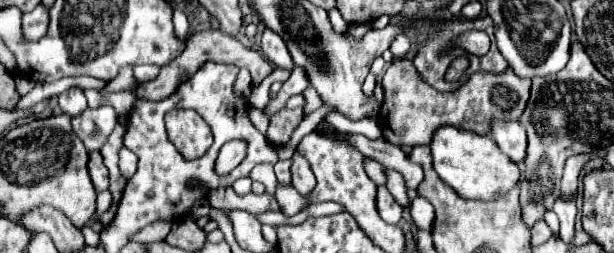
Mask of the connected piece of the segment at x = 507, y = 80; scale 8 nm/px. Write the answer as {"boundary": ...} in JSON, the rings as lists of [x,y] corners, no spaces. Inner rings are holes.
{"boundary":[[[395,60],[383,74],[385,102],[379,112],[383,138],[395,146],[431,144],[431,136],[441,126],[455,126],[475,134],[489,134],[495,120],[519,120],[531,90],[529,78],[519,78],[511,68],[503,74],[477,72],[455,92],[439,92],[421,80],[413,62]]]}

